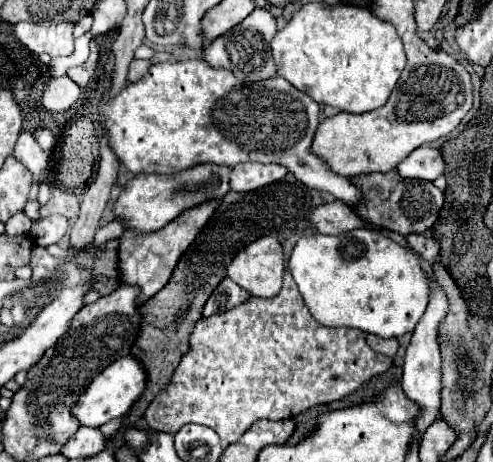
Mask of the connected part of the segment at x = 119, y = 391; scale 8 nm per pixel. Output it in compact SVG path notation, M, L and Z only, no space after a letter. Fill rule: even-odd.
M131 355L121 357L121 359L113 361L113 365L105 367L91 381L91 385L85 389L85 393L71 405L71 415L79 421L79 425L97 429L111 419L123 417L129 411L129 407L135 403L135 399L143 393L143 389L145 389L145 371L141 369L141 363L135 361L135 357L131 357Z

